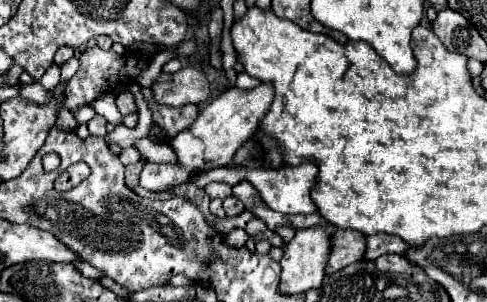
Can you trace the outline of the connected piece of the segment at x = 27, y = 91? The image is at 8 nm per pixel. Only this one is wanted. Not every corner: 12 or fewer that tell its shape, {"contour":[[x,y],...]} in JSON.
{"contour":[[38,82],[22,86],[20,96],[38,104],[48,100]]}

